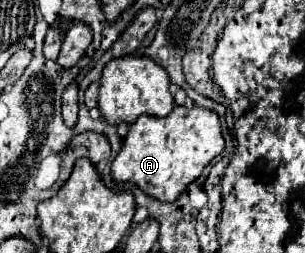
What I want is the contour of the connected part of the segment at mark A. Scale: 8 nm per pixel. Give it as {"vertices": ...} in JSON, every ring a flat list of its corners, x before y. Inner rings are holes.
{"vertices":[[175,105,167,117,139,117,123,139,123,147,111,165,115,181,133,181,143,193,159,201,175,201,193,183,205,165,225,147,219,115,211,109]]}

